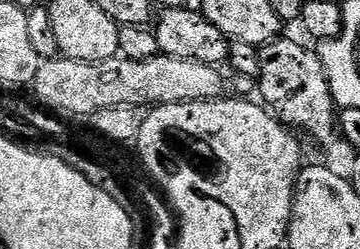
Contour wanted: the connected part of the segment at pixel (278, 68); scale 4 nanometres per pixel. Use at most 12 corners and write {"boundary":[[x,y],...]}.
{"boundary":[[287,37],[258,47],[258,97],[315,142],[337,138],[323,60]]}

